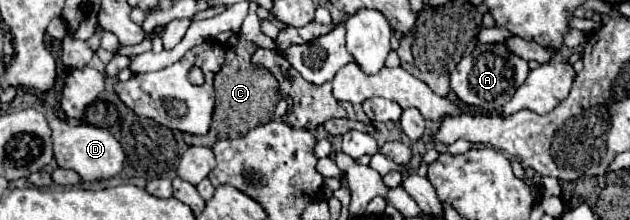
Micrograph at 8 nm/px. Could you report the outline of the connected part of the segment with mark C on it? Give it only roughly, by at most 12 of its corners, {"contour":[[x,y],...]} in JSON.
{"contour":[[239,35],[215,75],[211,147],[275,119],[289,99],[279,81],[251,61],[257,43]]}

